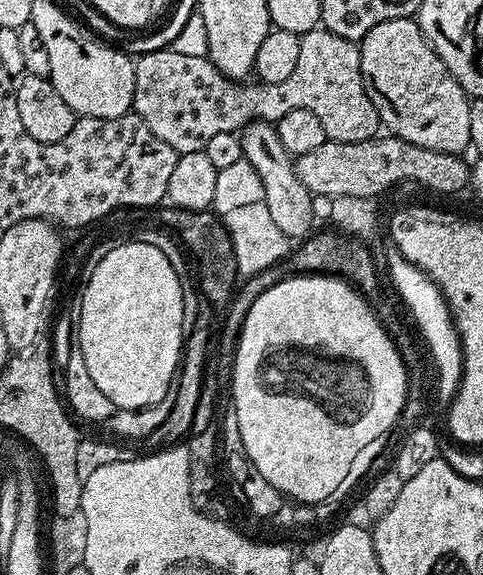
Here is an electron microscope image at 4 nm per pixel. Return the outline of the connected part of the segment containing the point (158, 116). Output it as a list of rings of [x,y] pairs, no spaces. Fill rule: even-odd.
[[[326,29],[305,33],[299,44],[301,53],[297,57],[293,74],[286,81],[276,83],[236,81],[221,73],[221,69],[217,69],[217,65],[213,65],[206,55],[188,57],[170,49],[147,51],[140,59],[134,60],[135,88],[131,102],[134,114],[139,115],[141,121],[153,129],[153,134],[165,141],[165,145],[173,145],[173,149],[180,155],[203,150],[209,137],[217,133],[239,133],[247,124],[256,121],[274,125],[292,109],[309,109],[309,113],[314,113],[321,120],[328,140],[332,143],[356,143],[376,138],[380,134],[381,124],[377,109],[373,101],[369,101],[363,84],[358,46],[352,40],[337,37],[337,33]]]

